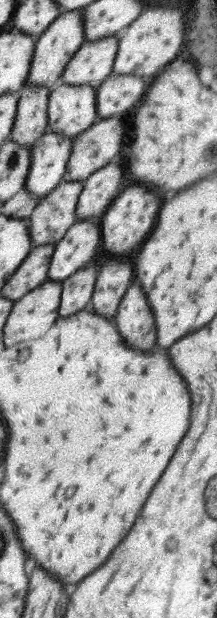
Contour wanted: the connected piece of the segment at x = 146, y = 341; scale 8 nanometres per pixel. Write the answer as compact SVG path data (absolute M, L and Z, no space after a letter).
M133 280L129 284L118 303L114 321L126 344L140 350L155 346L154 315L138 282Z

